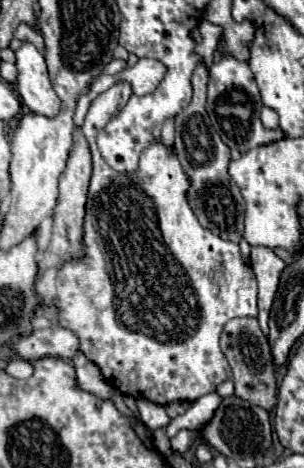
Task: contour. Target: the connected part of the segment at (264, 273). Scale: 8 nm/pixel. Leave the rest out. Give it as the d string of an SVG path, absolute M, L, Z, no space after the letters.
M255 246L255 248L251 248L251 266L253 266L253 272L255 272L257 282L259 282L259 300L257 300L259 314L257 314L257 320L259 320L263 334L267 336L267 332L269 332L269 328L267 328L269 308L273 304L273 298L275 298L279 276L285 270L285 262L281 258L277 258L271 248Z

